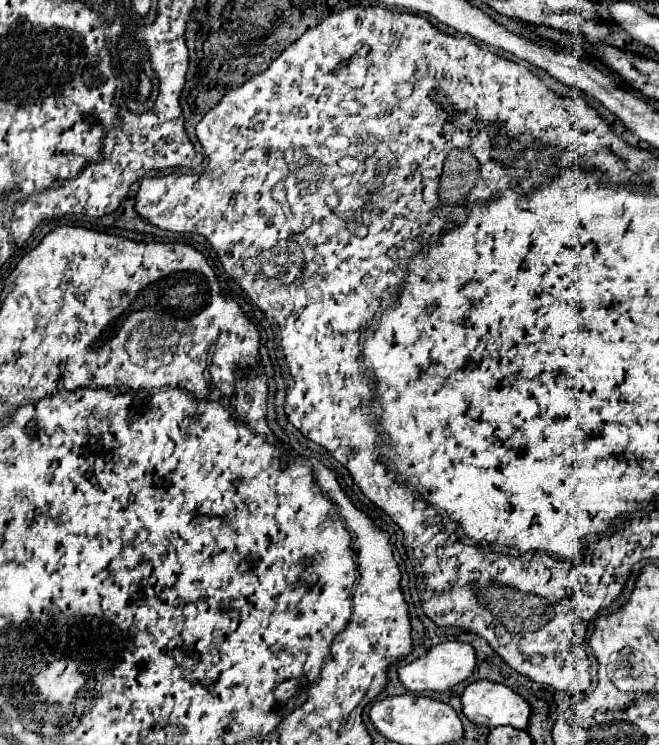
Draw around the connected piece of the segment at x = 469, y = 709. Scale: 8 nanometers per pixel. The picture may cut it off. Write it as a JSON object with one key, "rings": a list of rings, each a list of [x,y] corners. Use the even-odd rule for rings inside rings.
{"rings":[[[476,681],[464,689],[462,713],[474,725],[488,729],[500,725],[528,729],[530,723],[530,705],[512,689],[492,681]]]}

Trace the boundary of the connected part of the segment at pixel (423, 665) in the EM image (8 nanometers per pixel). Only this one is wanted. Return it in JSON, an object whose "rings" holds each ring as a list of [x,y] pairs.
{"rings":[[[446,641],[446,643],[440,643],[440,645],[432,647],[426,655],[422,655],[420,659],[416,659],[414,663],[402,665],[398,669],[398,675],[400,675],[400,681],[404,683],[404,687],[410,693],[426,695],[426,693],[432,693],[432,691],[444,693],[444,691],[456,687],[458,683],[466,681],[472,675],[474,667],[476,667],[476,651],[468,643]]]}

